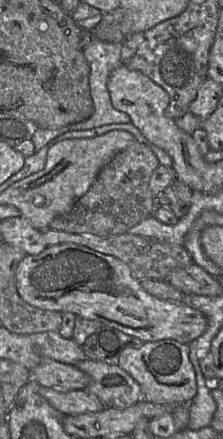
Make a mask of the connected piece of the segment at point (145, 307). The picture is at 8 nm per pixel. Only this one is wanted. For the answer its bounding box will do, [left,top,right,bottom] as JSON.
[16,243,207,344]

